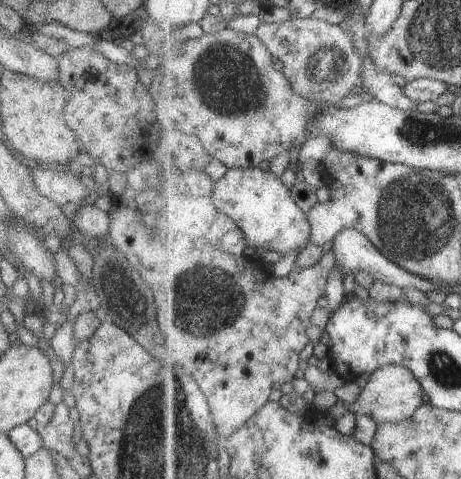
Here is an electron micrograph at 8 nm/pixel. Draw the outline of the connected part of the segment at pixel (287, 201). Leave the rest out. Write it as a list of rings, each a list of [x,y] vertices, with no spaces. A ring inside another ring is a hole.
[[[230,168],[214,182],[213,203],[220,213],[228,215],[244,231],[247,246],[273,250],[280,254],[300,252],[312,242],[312,225],[308,212],[304,213],[292,199],[289,187],[272,171],[259,168]]]

